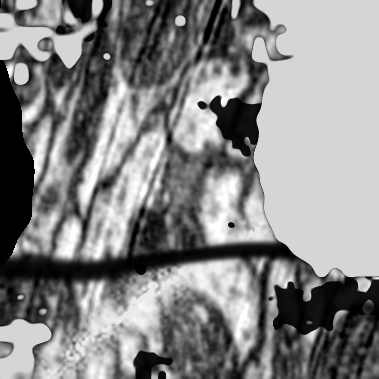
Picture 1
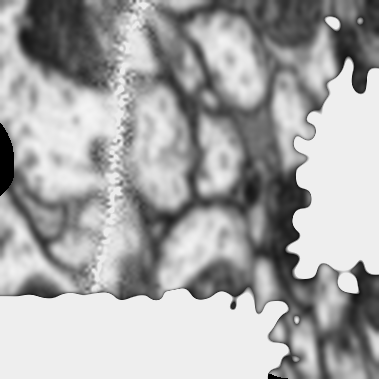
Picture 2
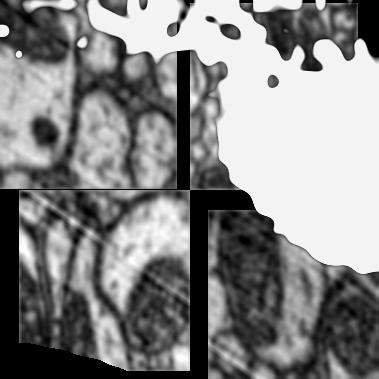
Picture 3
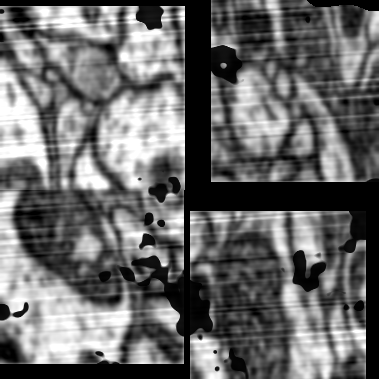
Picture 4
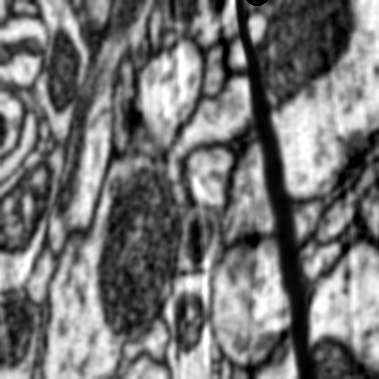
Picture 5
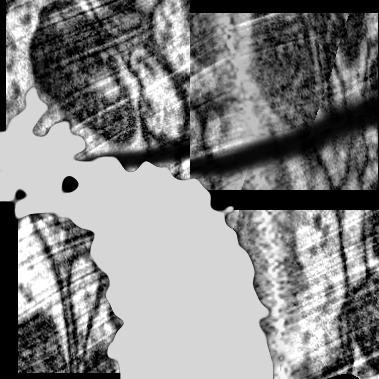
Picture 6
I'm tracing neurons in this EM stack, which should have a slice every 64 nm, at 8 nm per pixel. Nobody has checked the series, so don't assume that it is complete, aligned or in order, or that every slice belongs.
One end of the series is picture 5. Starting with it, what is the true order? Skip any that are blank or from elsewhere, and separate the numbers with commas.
5, 4, 6, 3, 1, 2

